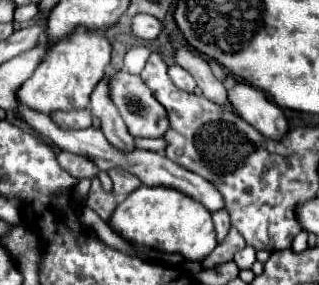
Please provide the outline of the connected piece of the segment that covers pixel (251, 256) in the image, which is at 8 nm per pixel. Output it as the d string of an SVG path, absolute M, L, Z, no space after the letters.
M244 247L242 251L238 251L238 255L234 255L234 263L240 269L250 269L254 261L256 261L256 251L252 247Z

